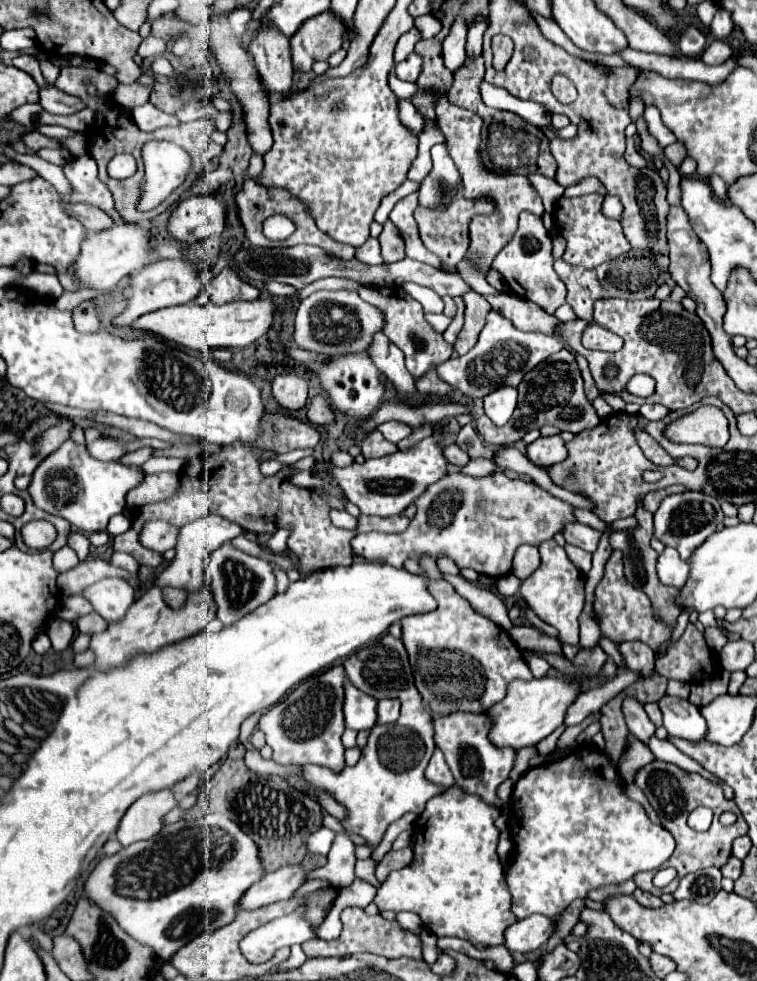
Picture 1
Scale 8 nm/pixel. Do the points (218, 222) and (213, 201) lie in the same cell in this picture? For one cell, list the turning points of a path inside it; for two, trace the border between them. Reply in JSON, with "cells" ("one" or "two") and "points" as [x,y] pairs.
{"cells":"one","points":[[214,212]]}

